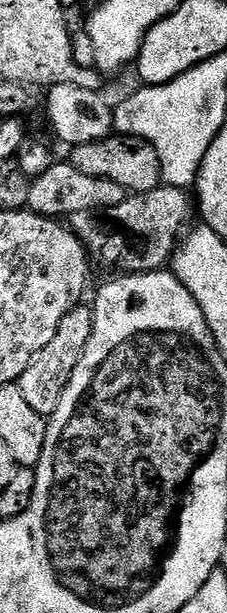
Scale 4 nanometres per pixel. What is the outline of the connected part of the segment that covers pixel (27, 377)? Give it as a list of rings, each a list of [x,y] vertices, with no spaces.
[[[80,304],[61,320],[61,325],[57,328],[57,336],[33,356],[29,368],[21,372],[17,385],[21,388],[21,396],[25,396],[25,401],[29,403],[29,408],[37,412],[42,418],[50,419],[51,415],[57,412],[57,404],[85,352],[85,344],[89,344],[89,336],[93,332],[92,307],[87,304]]]

